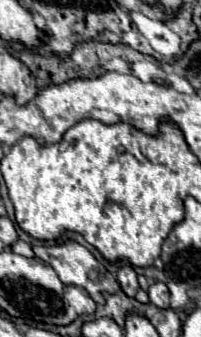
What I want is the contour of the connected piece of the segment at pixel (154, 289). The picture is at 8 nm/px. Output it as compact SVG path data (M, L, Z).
M154 282L148 290L148 296L156 308L168 308L168 304L170 304L170 292L168 292L166 284L162 284L162 282Z

